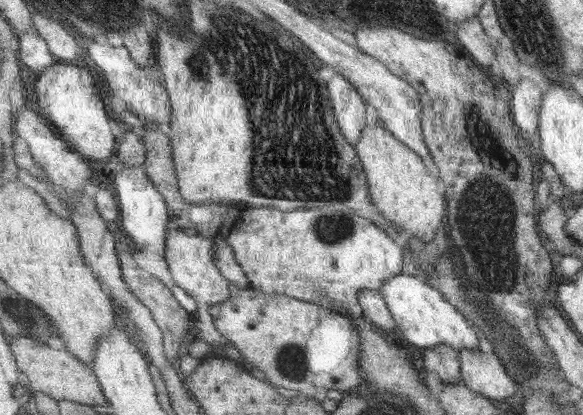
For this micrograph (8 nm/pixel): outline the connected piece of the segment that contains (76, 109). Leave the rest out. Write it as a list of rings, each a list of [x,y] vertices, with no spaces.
[[[55,64],[47,68],[37,80],[37,98],[39,98],[39,112],[59,128],[63,140],[75,148],[77,154],[83,158],[113,158],[117,154],[117,138],[107,124],[107,110],[103,98],[97,94],[97,86],[93,80],[95,68],[81,68],[71,64]]]

